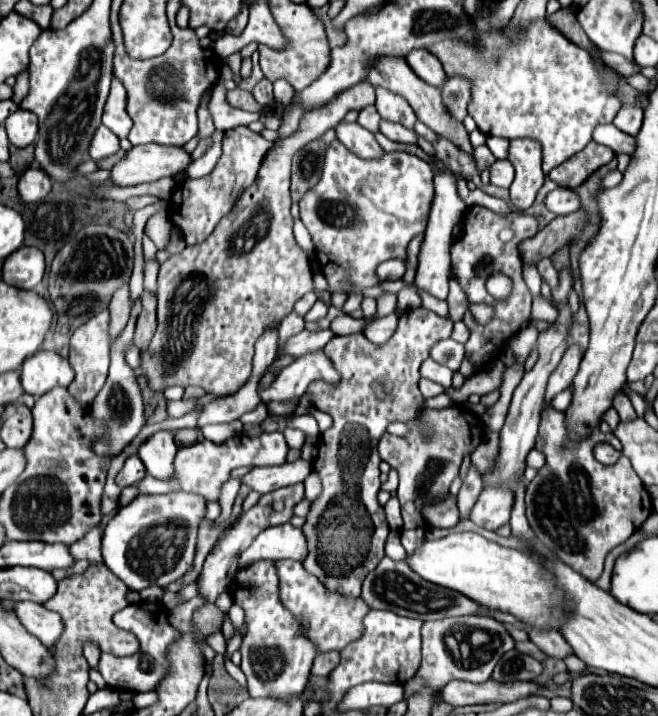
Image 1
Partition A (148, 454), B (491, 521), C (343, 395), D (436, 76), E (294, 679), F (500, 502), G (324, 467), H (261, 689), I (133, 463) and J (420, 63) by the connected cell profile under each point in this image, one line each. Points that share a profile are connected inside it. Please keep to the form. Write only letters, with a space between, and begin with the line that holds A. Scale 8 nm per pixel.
A
B F
C G
D J
E H
I

